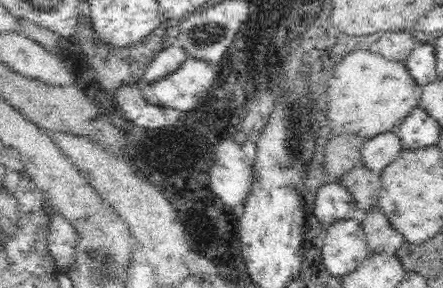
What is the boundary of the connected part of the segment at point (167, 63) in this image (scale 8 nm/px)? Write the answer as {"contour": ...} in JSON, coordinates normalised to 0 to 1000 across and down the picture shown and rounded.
{"contour":[[[391,153],[370,167],[339,208],[330,250],[316,271],[316,288],[332,295],[388,260],[420,201],[420,184],[406,156]]]}

